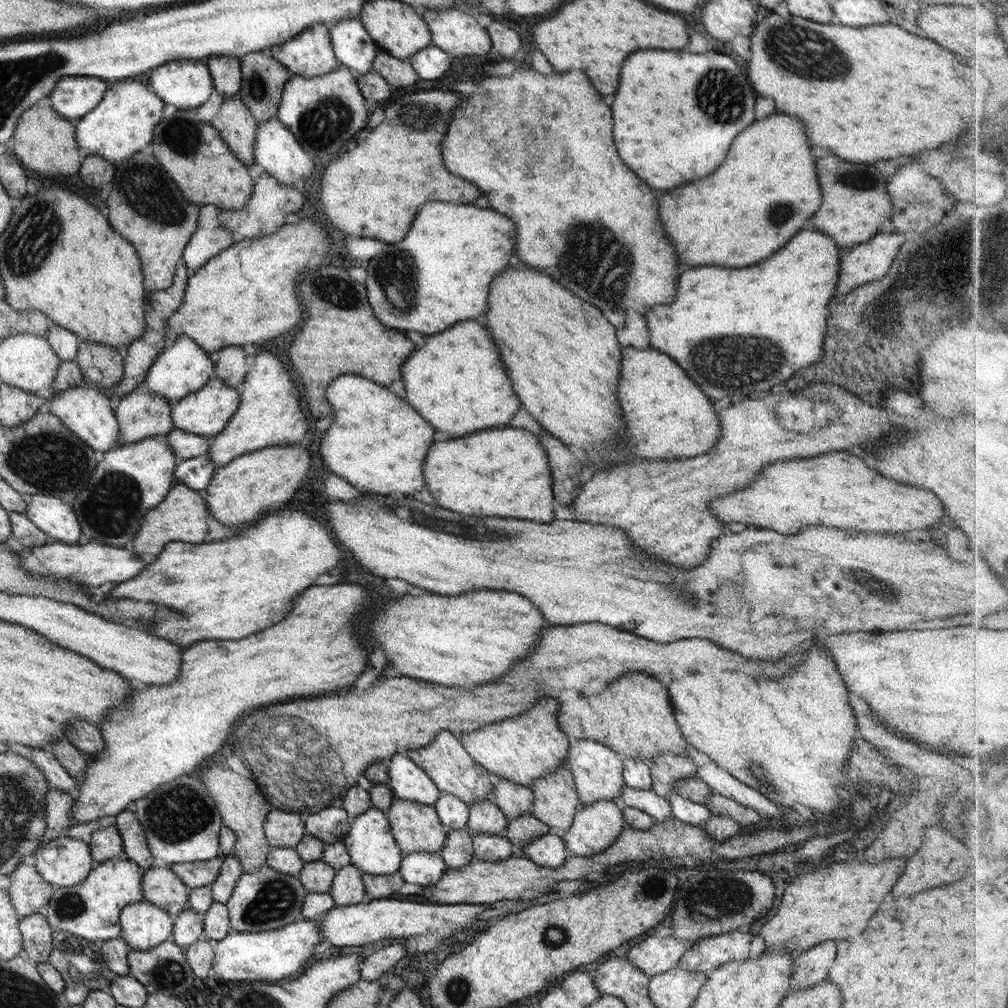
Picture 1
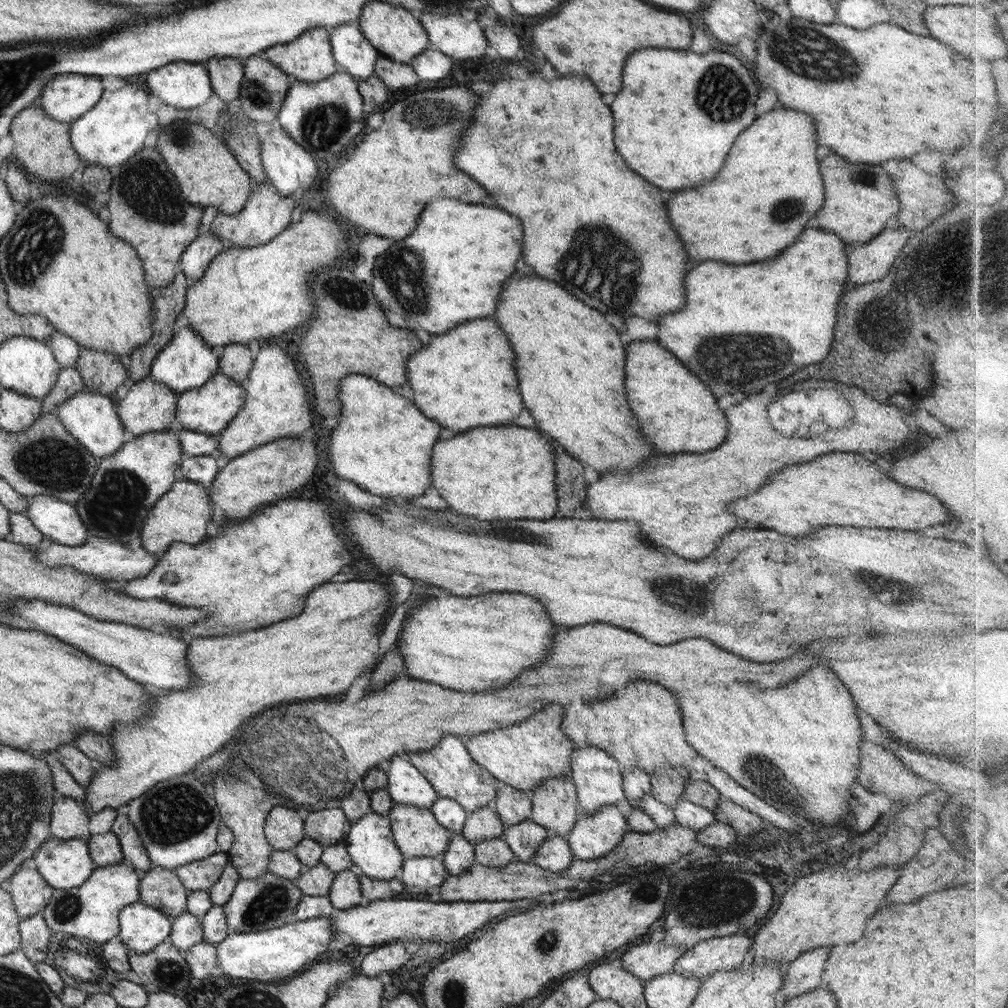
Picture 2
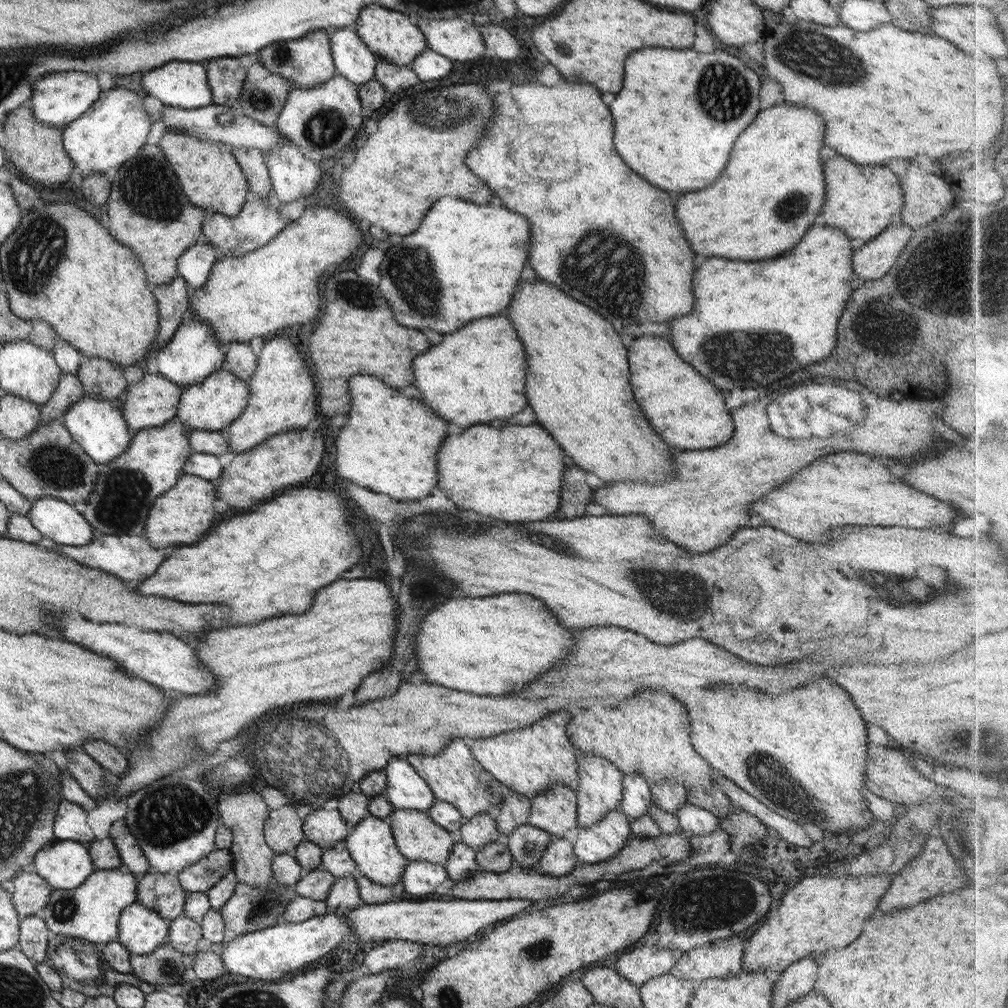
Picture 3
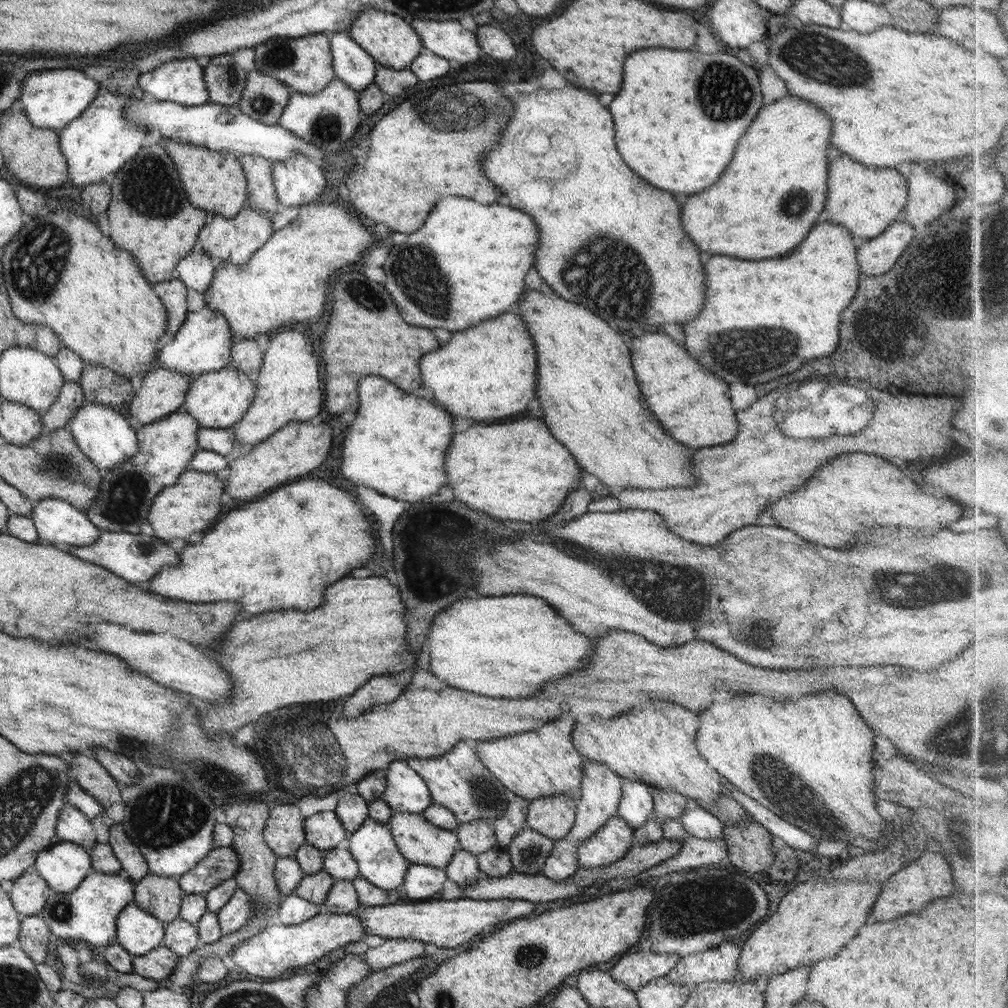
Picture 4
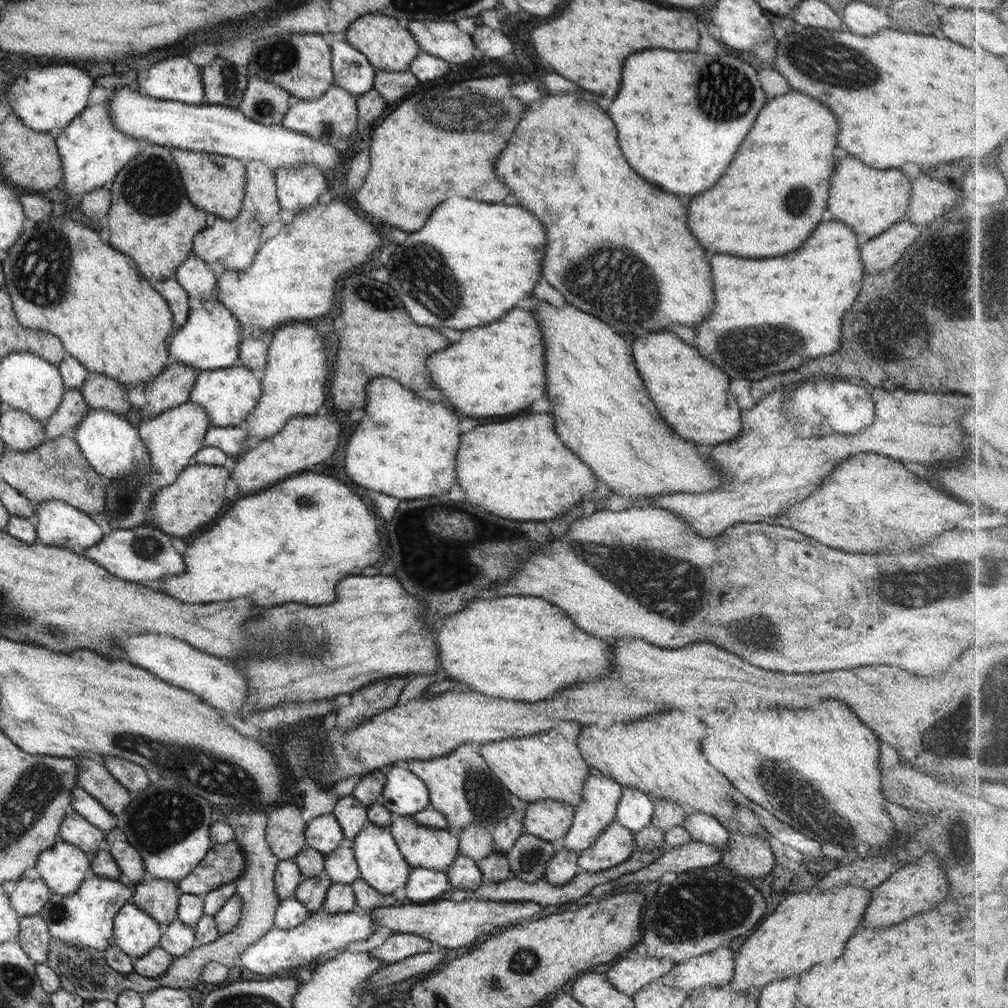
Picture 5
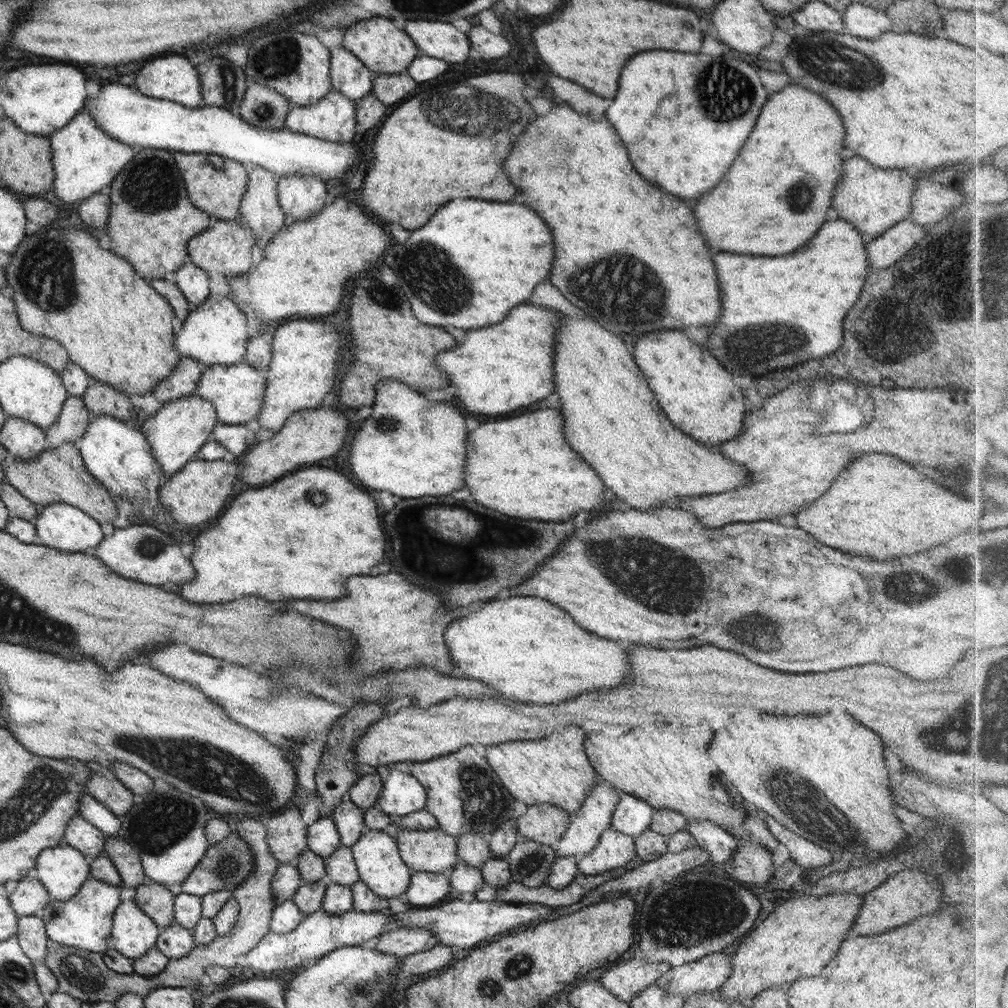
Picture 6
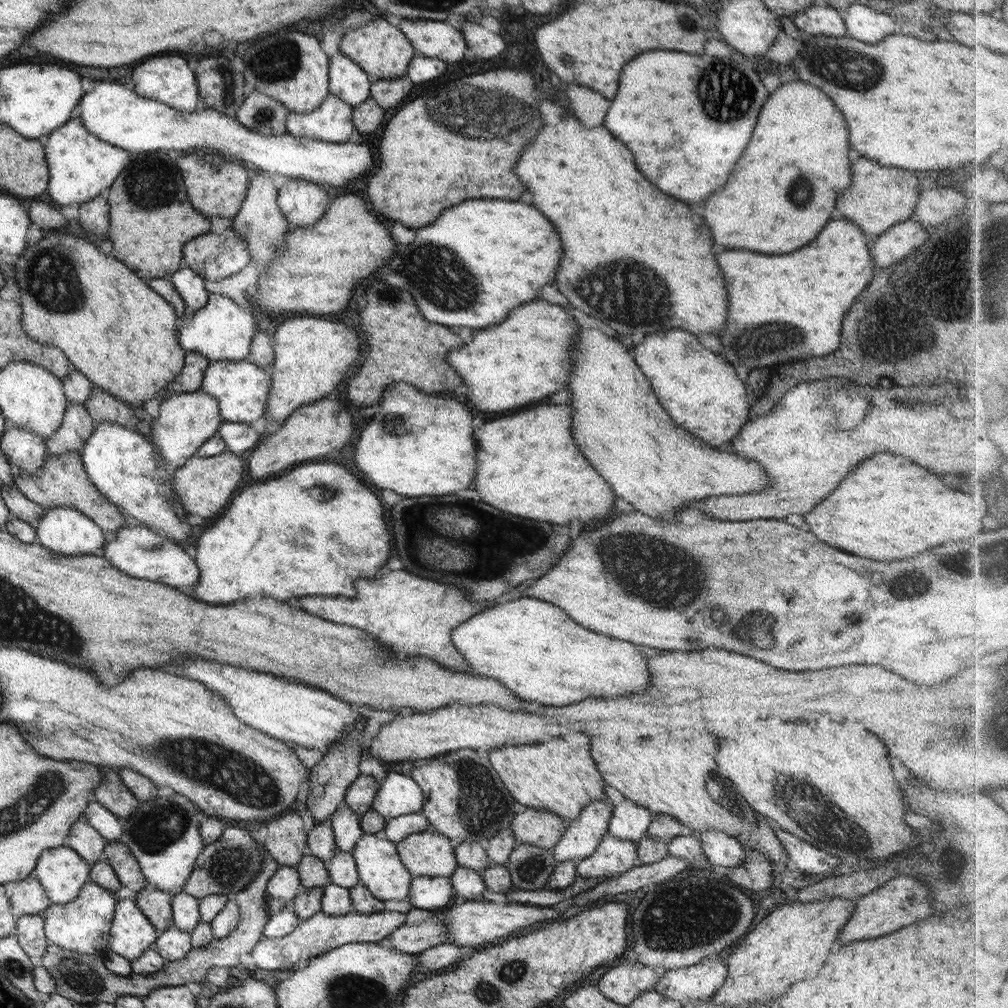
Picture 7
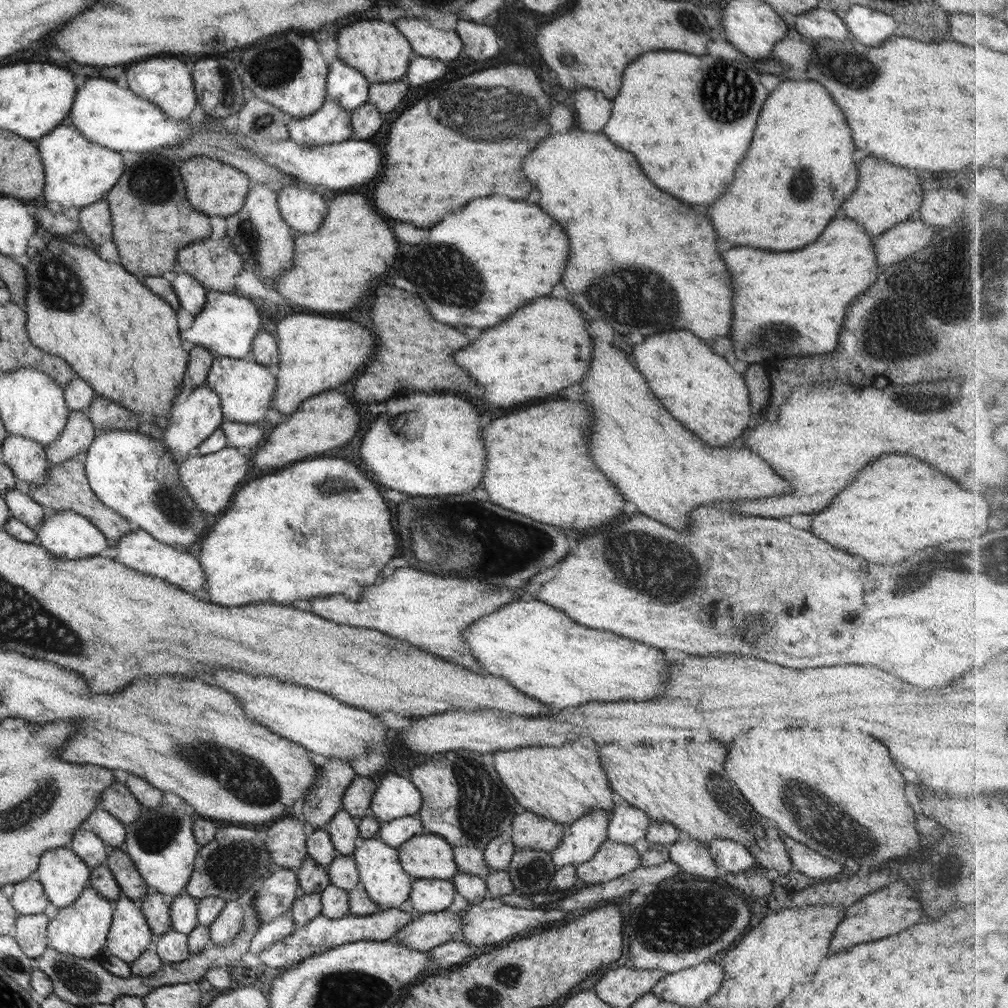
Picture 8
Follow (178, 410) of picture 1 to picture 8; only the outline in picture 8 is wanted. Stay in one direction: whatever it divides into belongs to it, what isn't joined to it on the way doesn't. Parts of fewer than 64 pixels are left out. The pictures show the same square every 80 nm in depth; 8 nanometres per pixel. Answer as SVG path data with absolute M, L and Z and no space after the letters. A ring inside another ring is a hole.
M215 357L205 384L220 397L226 420L246 424L256 423L259 420L264 421L268 410L273 408L272 403L277 385L276 377L269 369L269 367L249 358Z

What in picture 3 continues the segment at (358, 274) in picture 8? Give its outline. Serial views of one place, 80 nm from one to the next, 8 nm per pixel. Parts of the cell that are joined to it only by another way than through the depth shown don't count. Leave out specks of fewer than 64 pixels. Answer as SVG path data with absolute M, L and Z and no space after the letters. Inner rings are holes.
M310 206L297 220L288 223L266 246L244 257L221 257L213 264L208 280L202 288L190 294L193 314L207 322L215 337L224 346L229 342L250 342L255 336L269 339L292 324L308 324L320 312L318 278L326 268L348 260L360 246L362 232L358 226L338 210L324 206Z

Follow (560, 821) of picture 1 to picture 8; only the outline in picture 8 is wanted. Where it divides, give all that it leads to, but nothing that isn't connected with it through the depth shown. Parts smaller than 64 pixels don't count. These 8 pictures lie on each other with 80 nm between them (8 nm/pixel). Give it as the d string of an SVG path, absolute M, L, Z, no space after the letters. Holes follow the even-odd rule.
M525 810L514 816L510 837L517 851L532 849L550 853L562 842L565 831L565 824Z

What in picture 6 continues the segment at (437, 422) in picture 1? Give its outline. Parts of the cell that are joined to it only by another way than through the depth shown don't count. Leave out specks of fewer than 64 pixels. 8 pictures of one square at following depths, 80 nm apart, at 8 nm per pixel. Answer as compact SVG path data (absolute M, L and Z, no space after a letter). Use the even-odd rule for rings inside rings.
M516 306L504 322L470 330L464 342L436 356L438 366L458 388L464 410L474 414L504 416L532 406L554 392L554 336L560 326L560 312L538 306Z

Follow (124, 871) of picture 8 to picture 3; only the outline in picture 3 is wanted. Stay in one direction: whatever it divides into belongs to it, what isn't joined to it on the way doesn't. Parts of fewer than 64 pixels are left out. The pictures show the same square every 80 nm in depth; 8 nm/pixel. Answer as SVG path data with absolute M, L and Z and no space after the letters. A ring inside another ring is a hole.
M123 818L112 823L109 837L116 845L123 865L128 867L132 874L146 874L153 871L138 839L131 833Z

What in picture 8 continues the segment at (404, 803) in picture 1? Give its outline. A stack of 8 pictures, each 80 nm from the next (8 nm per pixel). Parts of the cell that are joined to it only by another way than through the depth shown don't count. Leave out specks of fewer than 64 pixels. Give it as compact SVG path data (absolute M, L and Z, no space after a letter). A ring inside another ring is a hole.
M426 832L413 836L396 850L402 869L413 879L450 881L459 872L453 859L453 846L437 834Z

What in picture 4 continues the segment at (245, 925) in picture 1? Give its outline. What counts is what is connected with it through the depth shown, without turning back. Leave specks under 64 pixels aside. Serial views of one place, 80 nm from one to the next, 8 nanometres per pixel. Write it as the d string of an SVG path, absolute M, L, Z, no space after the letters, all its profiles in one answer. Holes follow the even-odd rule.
M237 888L229 901L217 912L220 930L224 935L241 929L253 915L253 902L241 888Z

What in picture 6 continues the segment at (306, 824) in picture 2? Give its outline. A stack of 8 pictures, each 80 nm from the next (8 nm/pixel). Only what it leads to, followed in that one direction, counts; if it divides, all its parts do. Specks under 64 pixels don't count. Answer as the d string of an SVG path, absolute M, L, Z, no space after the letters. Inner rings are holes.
M331 816L318 817L307 827L307 845L308 849L323 859L341 847L340 837Z

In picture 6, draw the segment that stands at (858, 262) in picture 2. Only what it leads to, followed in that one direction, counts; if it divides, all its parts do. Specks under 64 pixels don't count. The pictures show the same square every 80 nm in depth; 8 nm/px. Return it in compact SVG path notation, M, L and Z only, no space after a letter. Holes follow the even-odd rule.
M910 219L891 226L882 236L874 238L866 244L870 266L874 268L888 268L898 262L908 250L912 250L922 238L924 228Z

